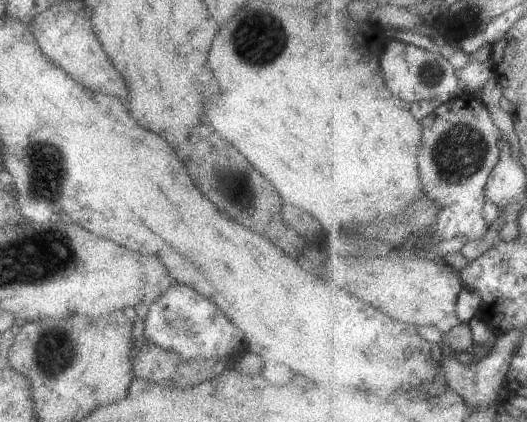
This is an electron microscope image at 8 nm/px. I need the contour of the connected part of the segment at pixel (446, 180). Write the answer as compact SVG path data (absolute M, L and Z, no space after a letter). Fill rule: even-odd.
M466 93L455 100L443 103L422 120L423 142L421 142L421 152L419 152L419 168L423 192L427 199L435 200L442 207L434 224L431 224L427 231L436 236L439 241L451 240L455 236L465 236L468 243L490 237L491 225L487 224L487 220L483 218L483 206L488 202L485 188L501 156L500 140L503 132L497 128L493 118L489 116L491 114L486 105L470 93Z

